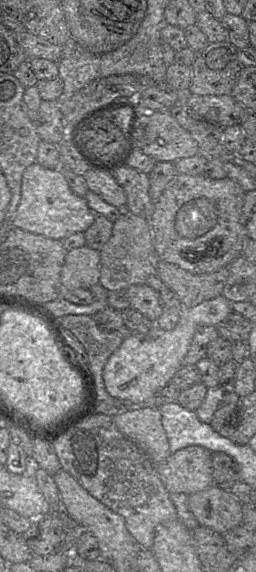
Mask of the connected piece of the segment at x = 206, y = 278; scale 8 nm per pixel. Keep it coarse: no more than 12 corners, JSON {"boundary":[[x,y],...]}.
{"boundary":[[157,260],[184,309],[222,295],[228,267],[196,274]]}

